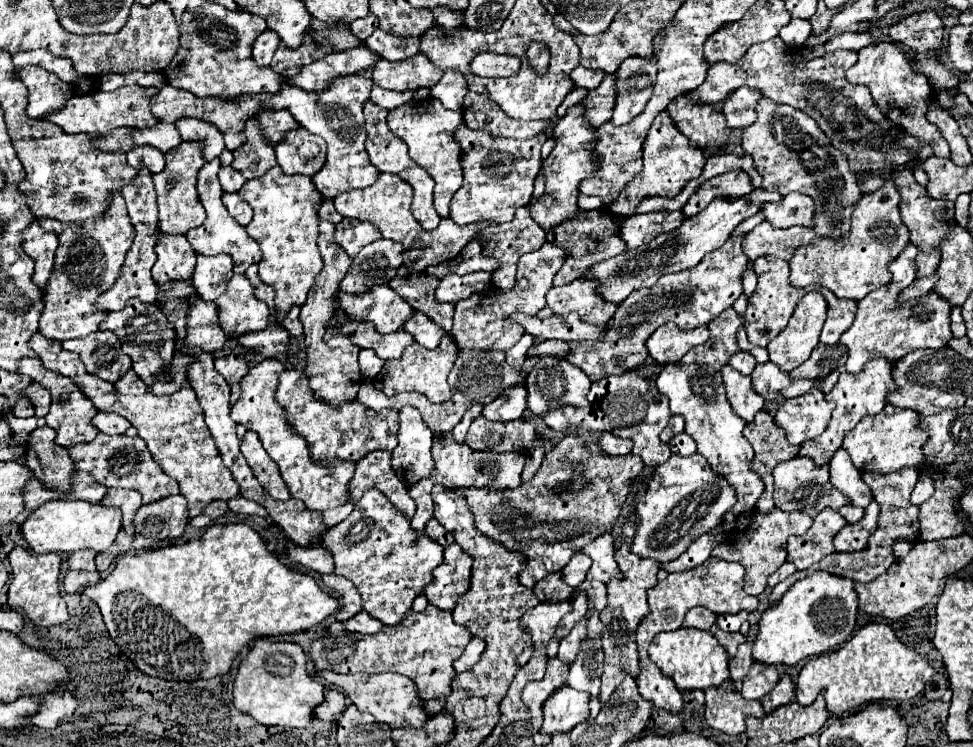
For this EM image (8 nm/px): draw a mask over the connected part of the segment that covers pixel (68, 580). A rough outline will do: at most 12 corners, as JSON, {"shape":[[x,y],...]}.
{"shape":[[69,570],[63,584],[77,594],[99,580],[99,572]]}

